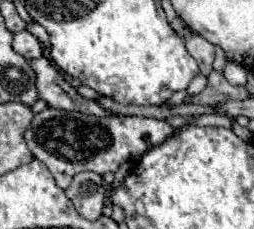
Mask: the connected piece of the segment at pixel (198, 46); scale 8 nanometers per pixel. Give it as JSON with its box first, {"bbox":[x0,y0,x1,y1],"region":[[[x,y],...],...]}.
{"bbox":[179,29,215,75],"region":[[[179,29],[179,35],[185,37],[187,43],[187,51],[191,53],[191,57],[197,61],[199,69],[203,75],[209,75],[213,69],[213,59],[215,59],[215,45],[209,43],[207,39],[203,39],[201,35],[195,35],[189,29]]]}

